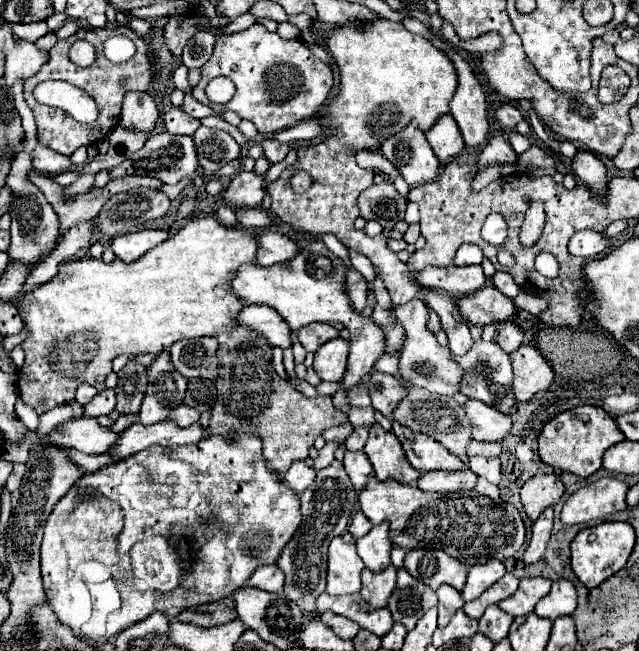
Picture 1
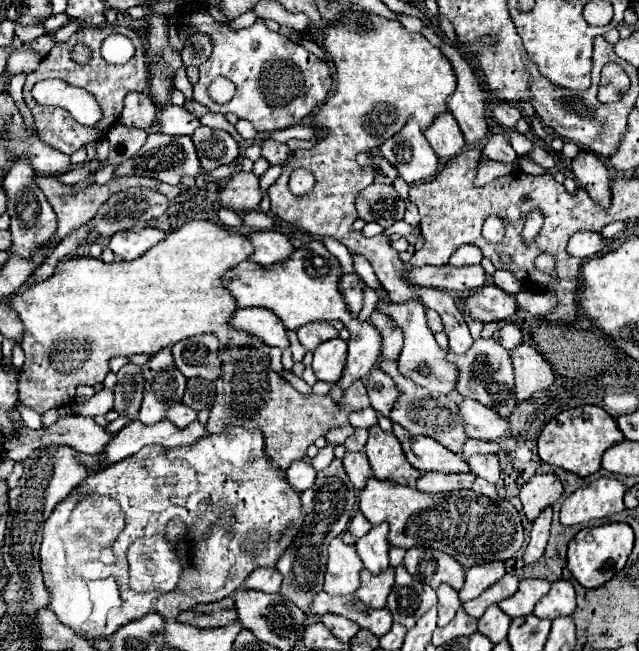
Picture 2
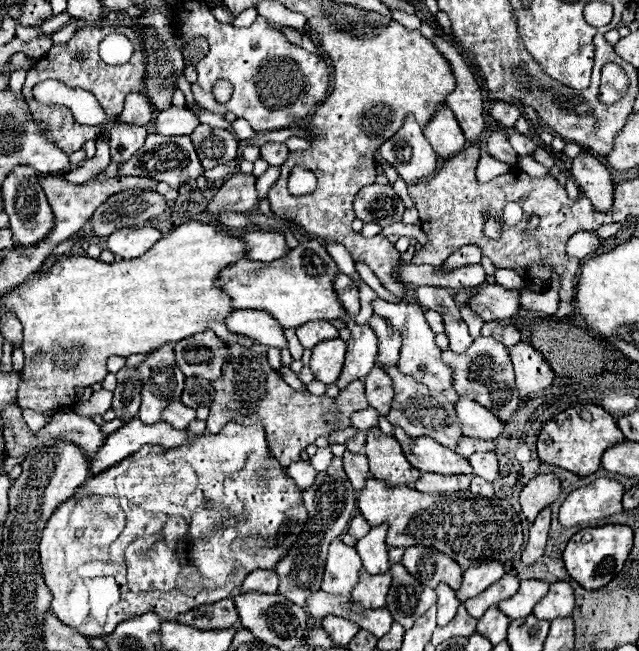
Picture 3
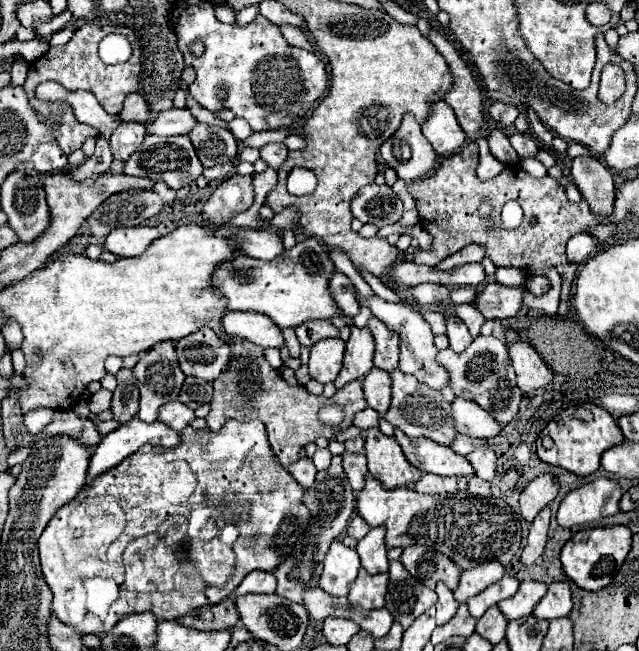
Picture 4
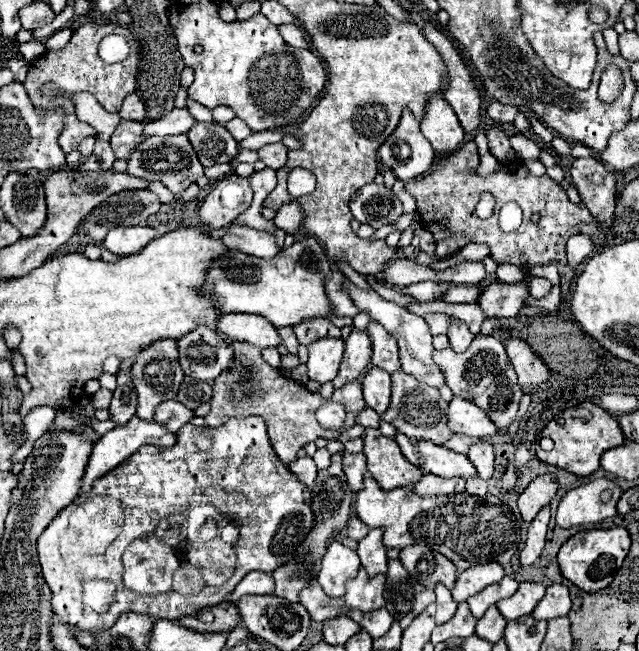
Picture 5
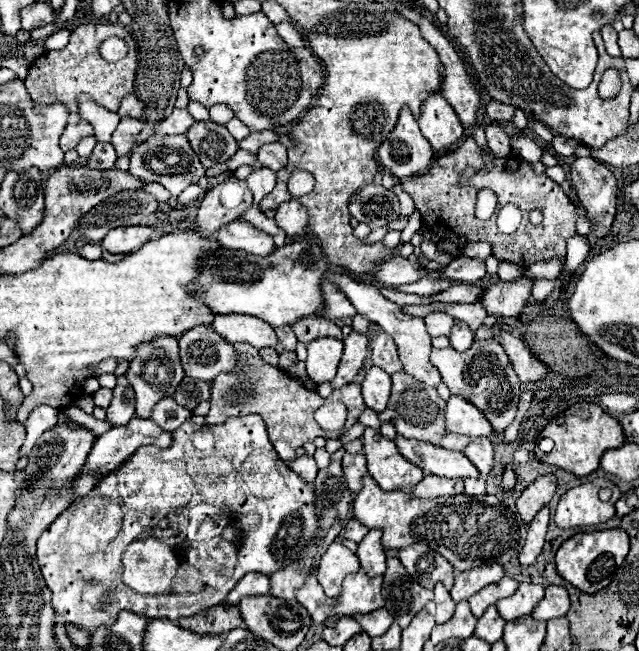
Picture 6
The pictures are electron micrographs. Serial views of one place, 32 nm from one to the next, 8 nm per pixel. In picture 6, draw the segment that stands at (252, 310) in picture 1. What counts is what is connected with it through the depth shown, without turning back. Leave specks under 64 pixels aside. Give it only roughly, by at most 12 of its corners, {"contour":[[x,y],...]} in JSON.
{"contour":[[218,314],[212,328],[230,344],[278,344],[268,322],[246,314]]}

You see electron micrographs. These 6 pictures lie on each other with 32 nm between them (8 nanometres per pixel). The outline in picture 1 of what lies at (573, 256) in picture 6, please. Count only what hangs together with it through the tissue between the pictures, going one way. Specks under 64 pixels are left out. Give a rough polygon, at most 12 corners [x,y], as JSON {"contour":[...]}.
{"contour":[[576,232],[568,250],[572,256],[590,258],[610,246],[600,232]]}

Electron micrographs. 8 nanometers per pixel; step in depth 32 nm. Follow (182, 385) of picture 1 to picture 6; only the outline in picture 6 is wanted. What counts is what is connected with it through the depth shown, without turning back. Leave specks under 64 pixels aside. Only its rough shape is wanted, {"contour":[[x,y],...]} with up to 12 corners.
{"contour":[[178,340],[140,344],[126,376],[136,416],[172,398],[184,378]]}

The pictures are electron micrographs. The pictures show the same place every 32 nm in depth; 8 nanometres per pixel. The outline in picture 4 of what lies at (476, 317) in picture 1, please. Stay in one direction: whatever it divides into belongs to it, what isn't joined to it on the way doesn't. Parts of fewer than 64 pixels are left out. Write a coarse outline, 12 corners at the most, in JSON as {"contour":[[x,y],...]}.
{"contour":[[488,284],[472,306],[486,320],[518,314],[524,288]]}

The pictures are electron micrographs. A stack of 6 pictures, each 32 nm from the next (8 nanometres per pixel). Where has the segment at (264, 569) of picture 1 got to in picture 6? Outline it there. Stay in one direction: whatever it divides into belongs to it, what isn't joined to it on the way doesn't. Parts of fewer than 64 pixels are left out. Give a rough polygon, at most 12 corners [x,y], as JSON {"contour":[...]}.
{"contour":[[246,574],[226,602],[270,594],[270,576]]}

